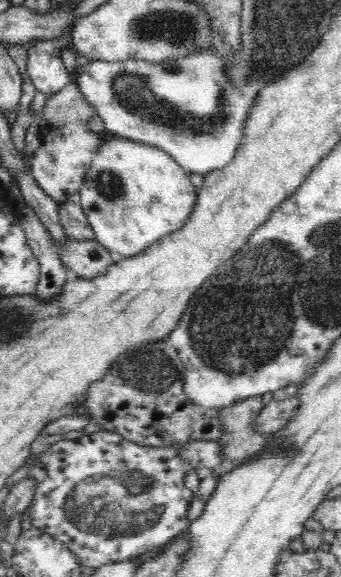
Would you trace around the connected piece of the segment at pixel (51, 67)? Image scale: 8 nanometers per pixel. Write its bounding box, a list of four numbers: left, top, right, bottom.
[27,41,73,97]

